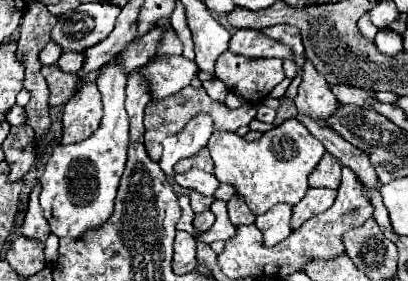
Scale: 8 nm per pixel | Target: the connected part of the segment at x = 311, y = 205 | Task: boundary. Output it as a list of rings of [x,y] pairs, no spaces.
[[[309,188],[305,198],[293,206],[291,228],[299,228],[307,218],[325,212],[335,202],[335,190],[329,188]]]

